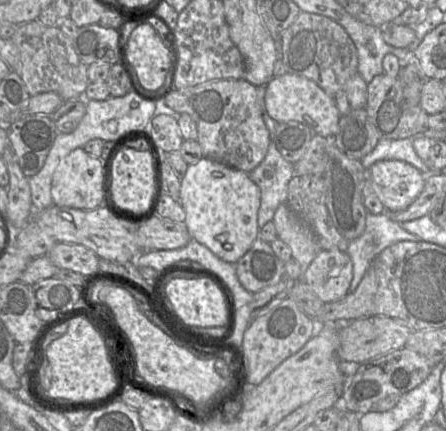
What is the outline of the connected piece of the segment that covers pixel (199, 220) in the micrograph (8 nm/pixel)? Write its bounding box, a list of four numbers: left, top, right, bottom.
[179,156,261,264]

